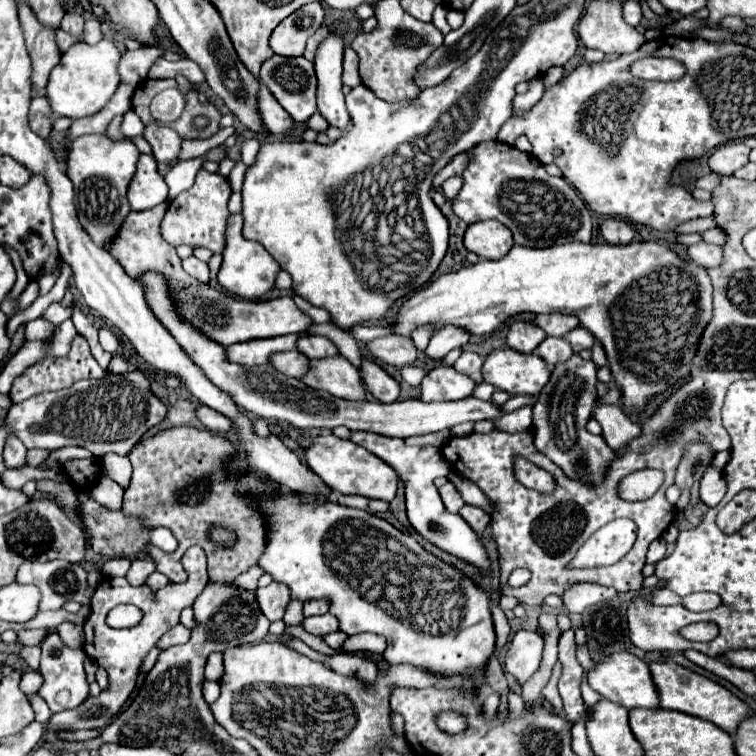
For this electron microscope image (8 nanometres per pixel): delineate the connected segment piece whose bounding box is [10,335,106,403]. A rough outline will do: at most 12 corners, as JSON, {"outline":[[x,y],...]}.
{"outline":[[76,335],[62,357],[42,357],[12,383],[12,403],[100,379],[106,371]]}

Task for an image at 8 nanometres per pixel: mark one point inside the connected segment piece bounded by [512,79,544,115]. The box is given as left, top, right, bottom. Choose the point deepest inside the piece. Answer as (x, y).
(523, 103)

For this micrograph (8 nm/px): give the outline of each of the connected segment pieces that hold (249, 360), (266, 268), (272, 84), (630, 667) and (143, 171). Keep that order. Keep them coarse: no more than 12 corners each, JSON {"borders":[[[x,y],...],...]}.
{"borders":[[[308,333],[250,339],[230,345],[228,359],[264,365],[278,351],[294,351]],[[230,215],[218,271],[220,287],[258,301],[272,291],[280,265],[242,237]],[[272,55],[258,79],[296,123],[316,113],[316,75],[304,57]],[[616,653],[588,671],[604,699],[660,709],[648,663]],[[140,155],[128,187],[132,211],[144,211],[168,199],[156,159]]]}

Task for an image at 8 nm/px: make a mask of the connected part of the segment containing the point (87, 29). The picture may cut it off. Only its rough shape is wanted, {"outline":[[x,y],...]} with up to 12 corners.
{"outline":[[88,17],[84,25],[84,41],[96,45],[104,39],[100,19]]}

